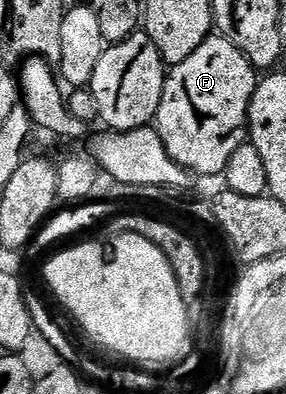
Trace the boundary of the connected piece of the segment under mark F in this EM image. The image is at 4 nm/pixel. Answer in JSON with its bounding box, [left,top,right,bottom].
[154,33,258,176]

